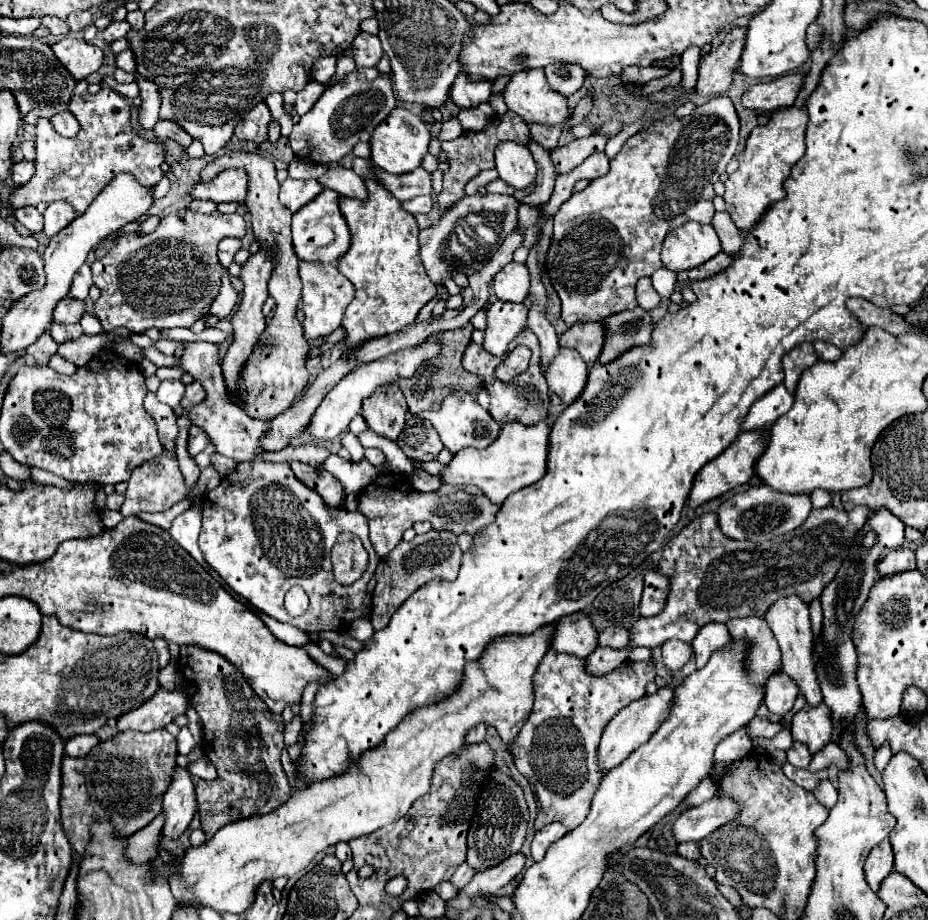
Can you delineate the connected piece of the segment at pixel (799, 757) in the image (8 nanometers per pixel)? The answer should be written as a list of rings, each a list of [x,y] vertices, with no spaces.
[[[795,742],[793,748],[787,752],[787,760],[789,760],[795,768],[809,768],[811,758],[813,758],[813,754],[809,752],[809,748],[807,748],[805,744],[799,744],[799,742]]]

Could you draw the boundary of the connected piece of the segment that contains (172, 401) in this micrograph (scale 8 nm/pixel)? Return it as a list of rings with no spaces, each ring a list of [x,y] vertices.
[[[163,380],[157,390],[157,398],[173,408],[181,402],[181,392],[185,392],[185,384],[181,380]]]

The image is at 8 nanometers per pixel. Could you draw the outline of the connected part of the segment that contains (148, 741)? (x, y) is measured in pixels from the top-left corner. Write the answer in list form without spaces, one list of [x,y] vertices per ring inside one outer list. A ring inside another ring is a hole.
[[[125,730],[119,732],[115,738],[99,742],[87,756],[83,758],[63,758],[63,790],[61,790],[61,814],[63,814],[63,828],[73,850],[83,856],[85,846],[91,840],[91,826],[95,822],[111,822],[115,836],[131,836],[133,832],[145,828],[157,814],[161,814],[161,800],[171,784],[171,776],[175,772],[177,758],[177,740],[167,730],[157,732],[135,732]]]

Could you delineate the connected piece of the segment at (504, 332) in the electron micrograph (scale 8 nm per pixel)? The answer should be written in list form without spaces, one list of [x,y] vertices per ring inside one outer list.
[[[495,300],[487,310],[487,330],[485,344],[487,352],[503,356],[509,342],[527,326],[527,308],[523,304]]]

